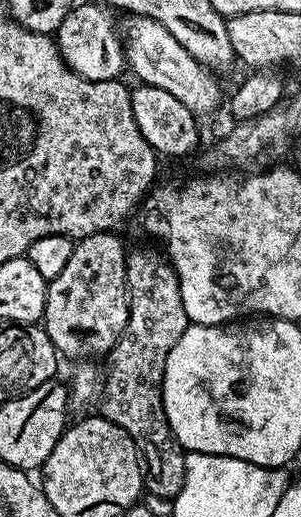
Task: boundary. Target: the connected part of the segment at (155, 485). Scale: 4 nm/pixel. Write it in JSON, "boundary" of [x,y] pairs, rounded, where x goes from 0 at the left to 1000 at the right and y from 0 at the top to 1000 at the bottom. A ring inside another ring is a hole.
{"boundary":[[[445,482],[425,489],[422,574],[435,594],[415,642],[402,642],[389,665],[369,675],[355,725],[336,731],[326,799],[429,836],[475,896],[485,954],[515,963],[575,967],[615,936],[621,878],[608,861],[581,849],[555,810],[542,779],[542,729],[555,685],[621,640],[628,617],[601,580],[581,520],[538,489],[528,491]]]}

